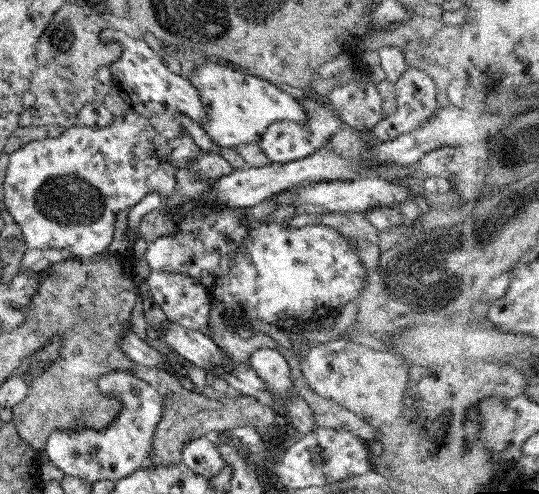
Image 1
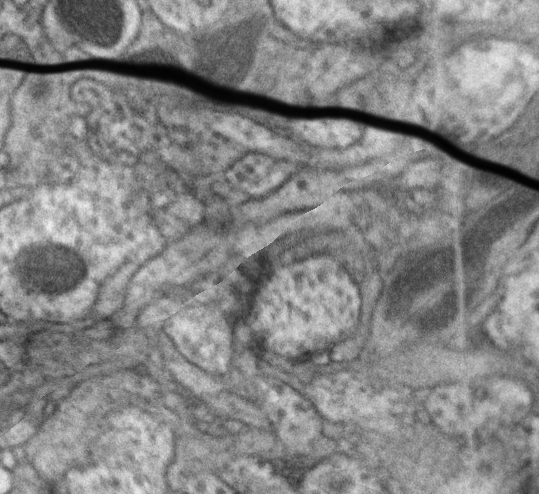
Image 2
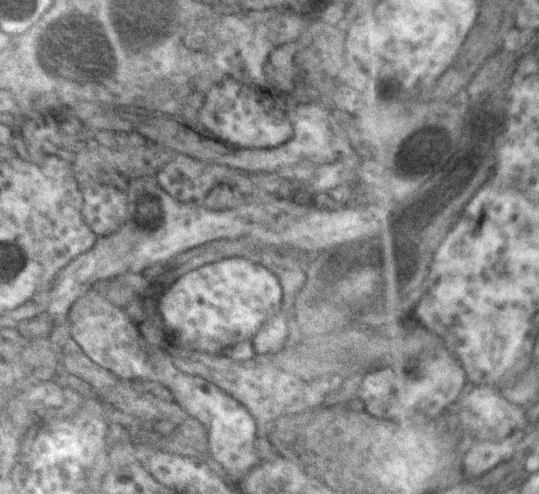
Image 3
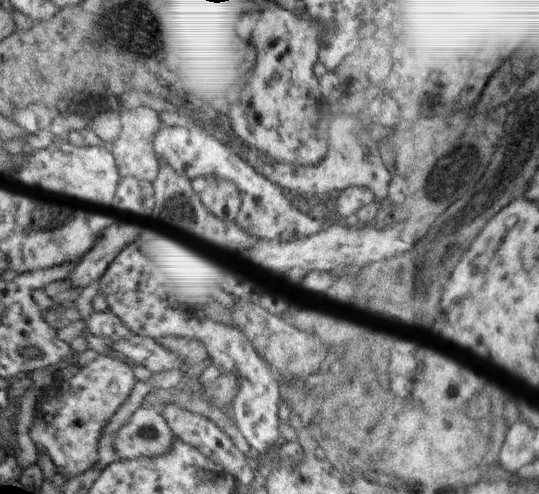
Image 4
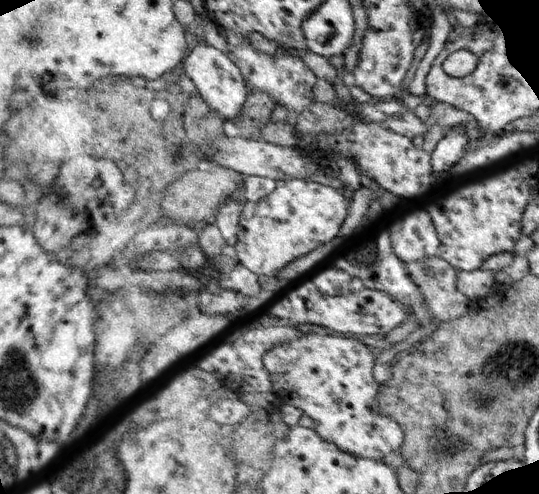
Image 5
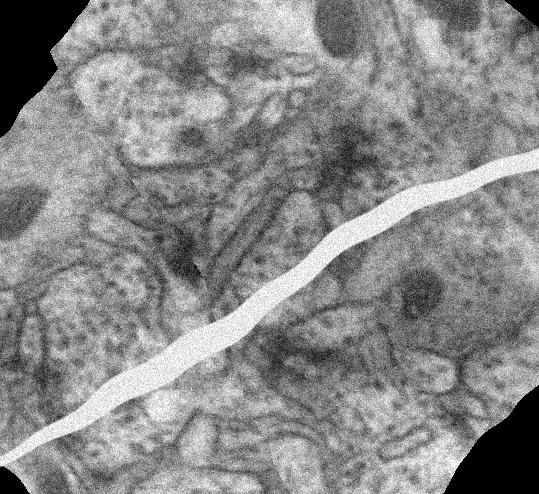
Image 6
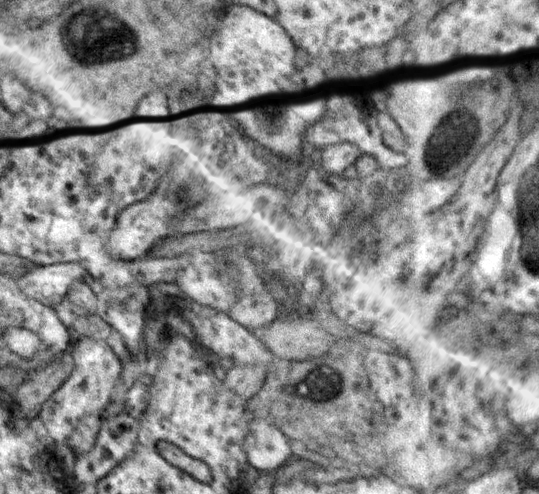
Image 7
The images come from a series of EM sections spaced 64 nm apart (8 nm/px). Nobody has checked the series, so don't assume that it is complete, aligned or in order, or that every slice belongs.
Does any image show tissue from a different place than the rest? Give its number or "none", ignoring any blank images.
none

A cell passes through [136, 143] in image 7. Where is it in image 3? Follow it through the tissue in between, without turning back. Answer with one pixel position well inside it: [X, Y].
[104, 208]

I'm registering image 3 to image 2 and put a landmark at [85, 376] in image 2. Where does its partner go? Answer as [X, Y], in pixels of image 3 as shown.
[12, 393]

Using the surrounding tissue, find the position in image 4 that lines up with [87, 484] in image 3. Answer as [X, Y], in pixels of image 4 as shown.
[107, 443]

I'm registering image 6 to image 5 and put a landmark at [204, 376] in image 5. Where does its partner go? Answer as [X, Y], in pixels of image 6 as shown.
[271, 55]

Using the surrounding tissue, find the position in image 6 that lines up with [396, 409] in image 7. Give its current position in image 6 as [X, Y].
[494, 251]

